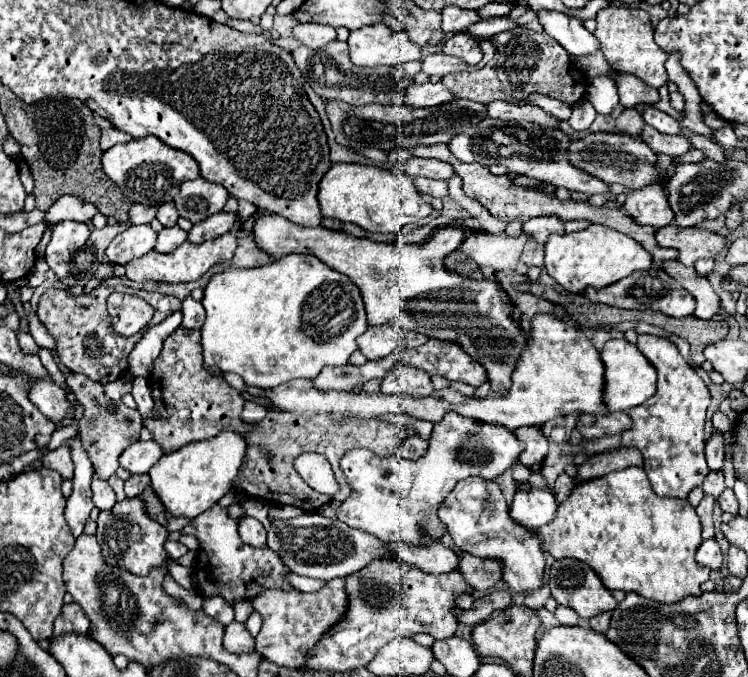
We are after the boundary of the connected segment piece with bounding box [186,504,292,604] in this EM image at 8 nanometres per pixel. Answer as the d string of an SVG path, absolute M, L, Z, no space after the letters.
M214 504L210 510L196 516L190 526L186 526L188 534L194 534L200 540L198 566L194 566L194 576L198 580L196 590L202 596L224 596L230 604L234 604L240 598L252 600L266 588L292 588L288 582L284 582L284 574L288 572L288 568L280 564L280 556L276 556L276 552L272 552L268 546L246 546L238 536L238 522L226 514L226 508Z

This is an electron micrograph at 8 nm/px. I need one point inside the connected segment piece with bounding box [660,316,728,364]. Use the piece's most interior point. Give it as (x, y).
(699, 333)

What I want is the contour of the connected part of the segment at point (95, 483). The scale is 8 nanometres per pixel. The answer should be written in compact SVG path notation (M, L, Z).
M94 476L94 480L92 480L92 500L94 500L94 506L98 510L110 510L114 506L116 494L110 488L108 480L102 480L102 478Z

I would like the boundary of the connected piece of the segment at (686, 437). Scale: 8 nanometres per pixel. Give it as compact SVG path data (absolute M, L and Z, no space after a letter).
M638 334L636 346L658 370L658 390L648 402L628 412L634 420L632 432L608 436L604 440L586 440L584 450L588 454L598 454L618 446L636 446L644 456L644 470L654 492L658 496L686 498L694 486L702 486L710 472L704 458L704 418L710 404L710 390L668 338Z

